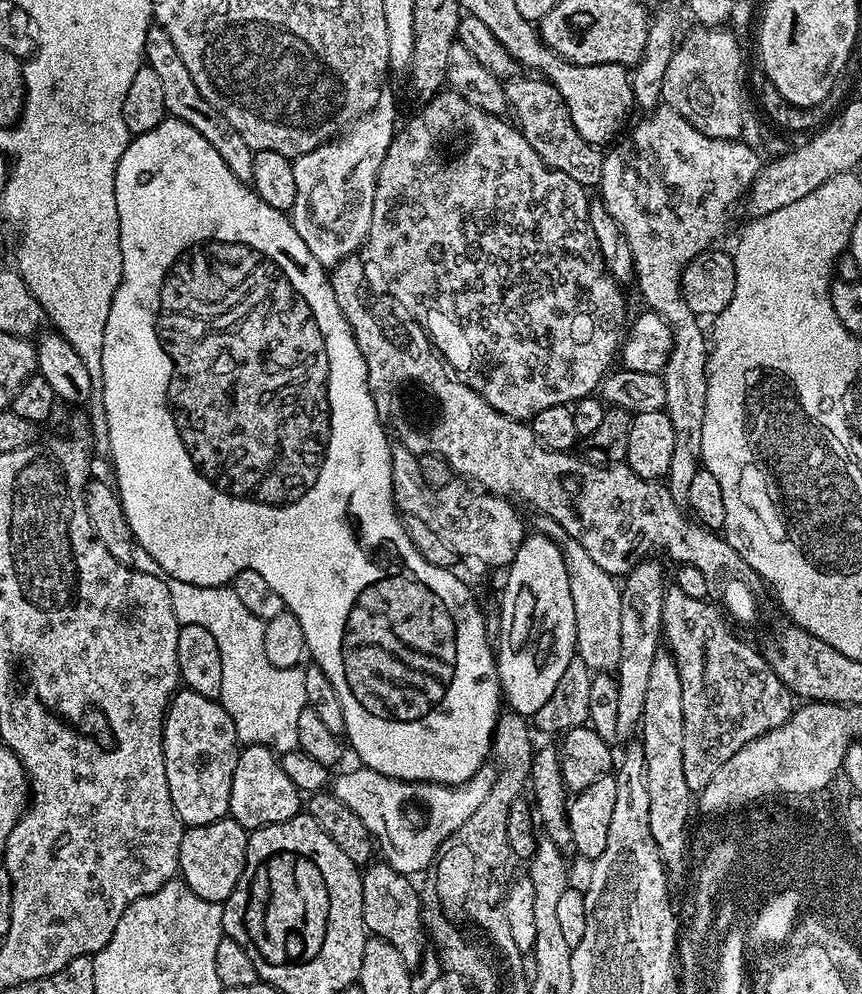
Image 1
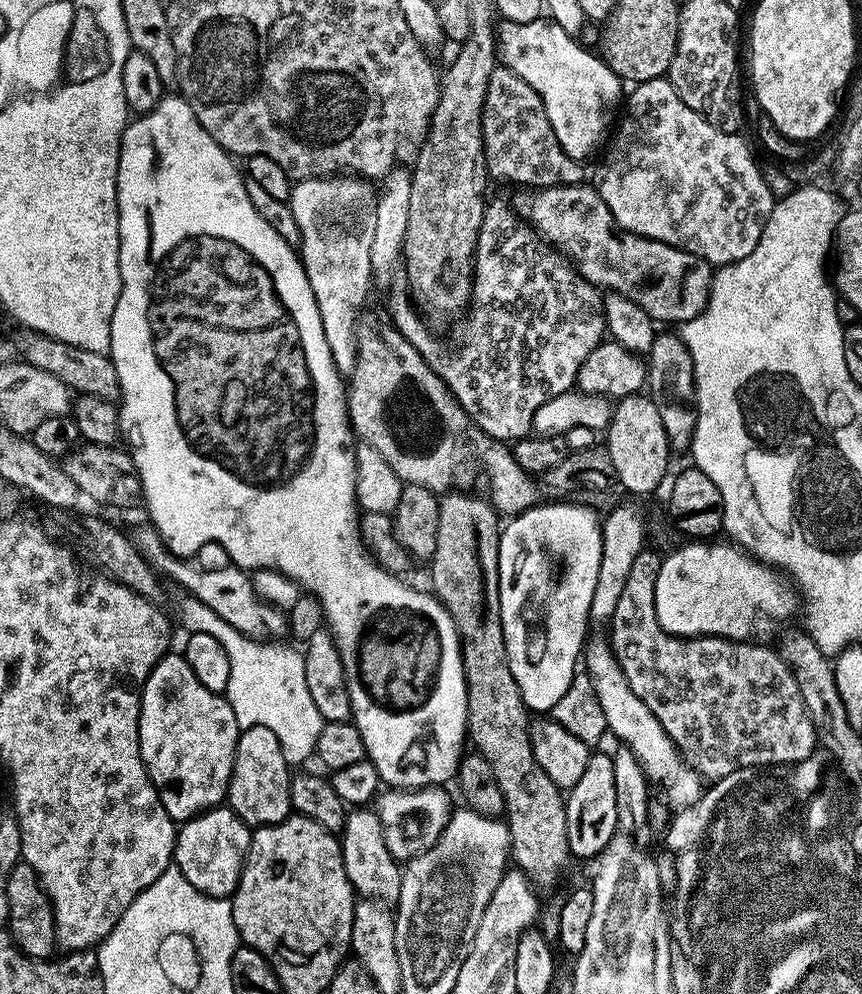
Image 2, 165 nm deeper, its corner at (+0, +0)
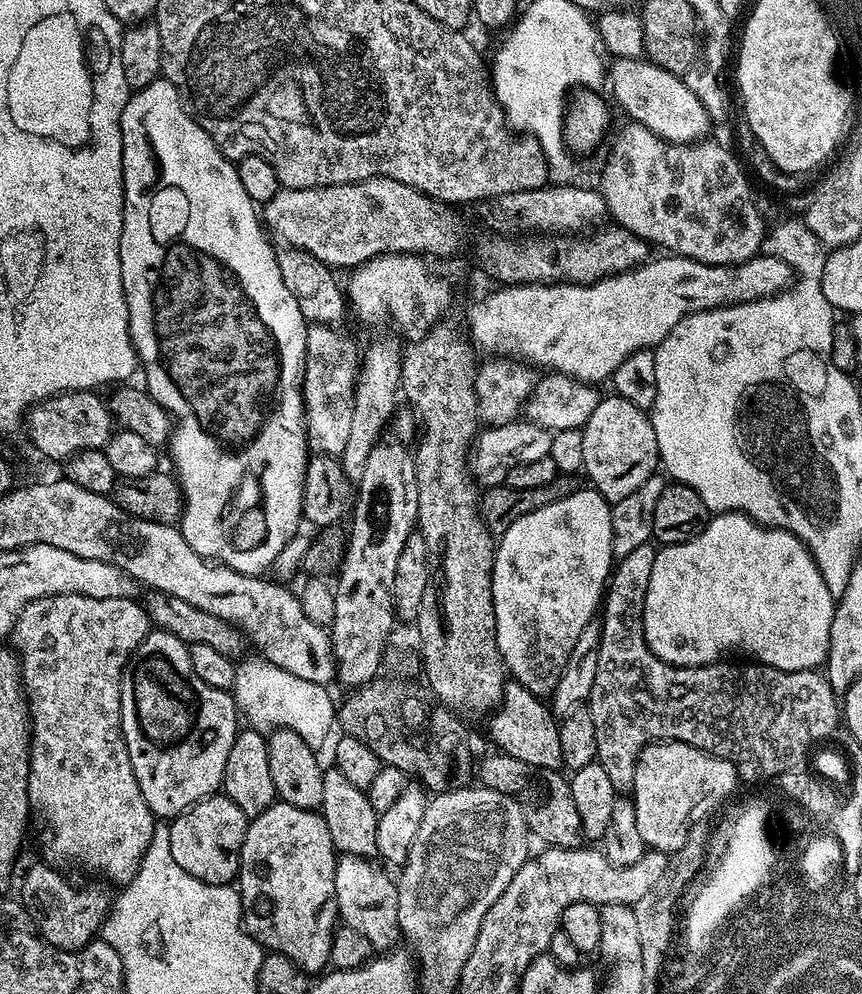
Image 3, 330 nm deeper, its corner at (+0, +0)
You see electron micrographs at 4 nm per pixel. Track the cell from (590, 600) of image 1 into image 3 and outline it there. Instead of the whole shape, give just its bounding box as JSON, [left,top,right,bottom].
[630,740,738,852]

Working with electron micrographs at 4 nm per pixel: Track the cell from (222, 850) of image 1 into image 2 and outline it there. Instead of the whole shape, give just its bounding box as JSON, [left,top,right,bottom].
[175,806,253,897]

